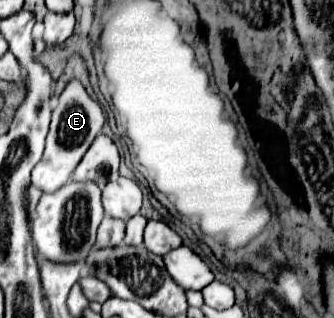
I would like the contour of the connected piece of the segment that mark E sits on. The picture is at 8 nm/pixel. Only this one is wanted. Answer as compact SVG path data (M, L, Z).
M72 78L62 90L62 94L58 96L58 106L52 114L44 156L32 170L34 186L38 186L44 192L54 192L60 186L64 186L72 176L72 172L76 170L82 156L86 154L86 150L90 148L90 144L94 142L94 138L100 134L104 122L106 122L106 116L100 104L88 96L84 86L76 78Z

